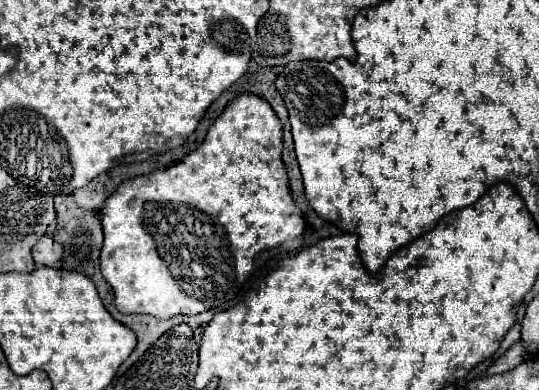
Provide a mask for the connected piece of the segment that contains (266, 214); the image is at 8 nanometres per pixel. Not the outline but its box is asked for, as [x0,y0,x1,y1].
[100,93,306,319]

